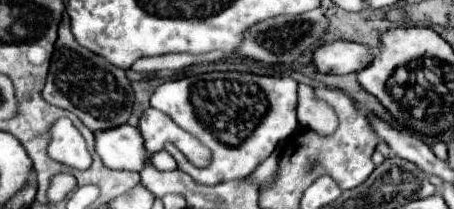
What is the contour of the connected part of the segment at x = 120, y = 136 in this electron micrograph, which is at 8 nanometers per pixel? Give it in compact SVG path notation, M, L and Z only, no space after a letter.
M123 124L93 134L95 134L95 150L107 168L135 172L143 168L147 152L143 148L143 136L137 128Z

